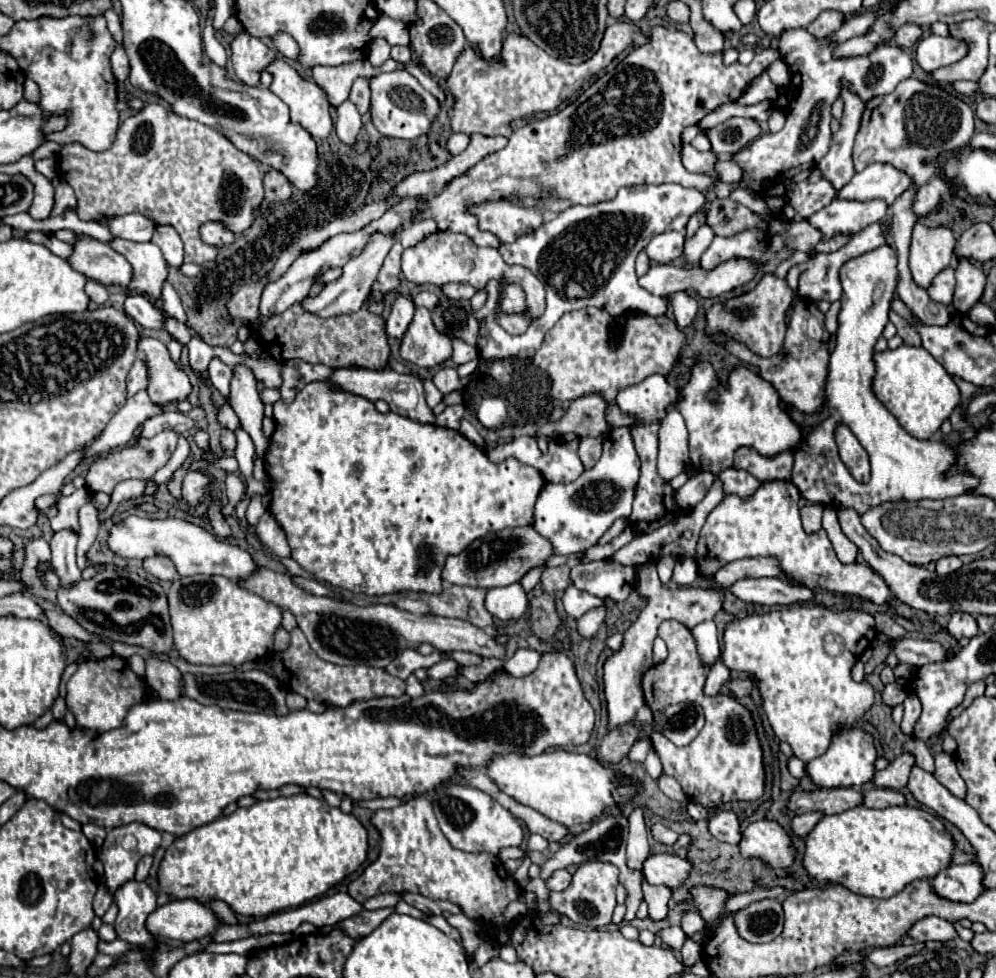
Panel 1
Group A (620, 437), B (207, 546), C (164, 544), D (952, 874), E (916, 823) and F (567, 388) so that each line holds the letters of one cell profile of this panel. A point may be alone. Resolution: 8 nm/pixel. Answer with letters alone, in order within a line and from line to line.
A
B C
D
E
F

